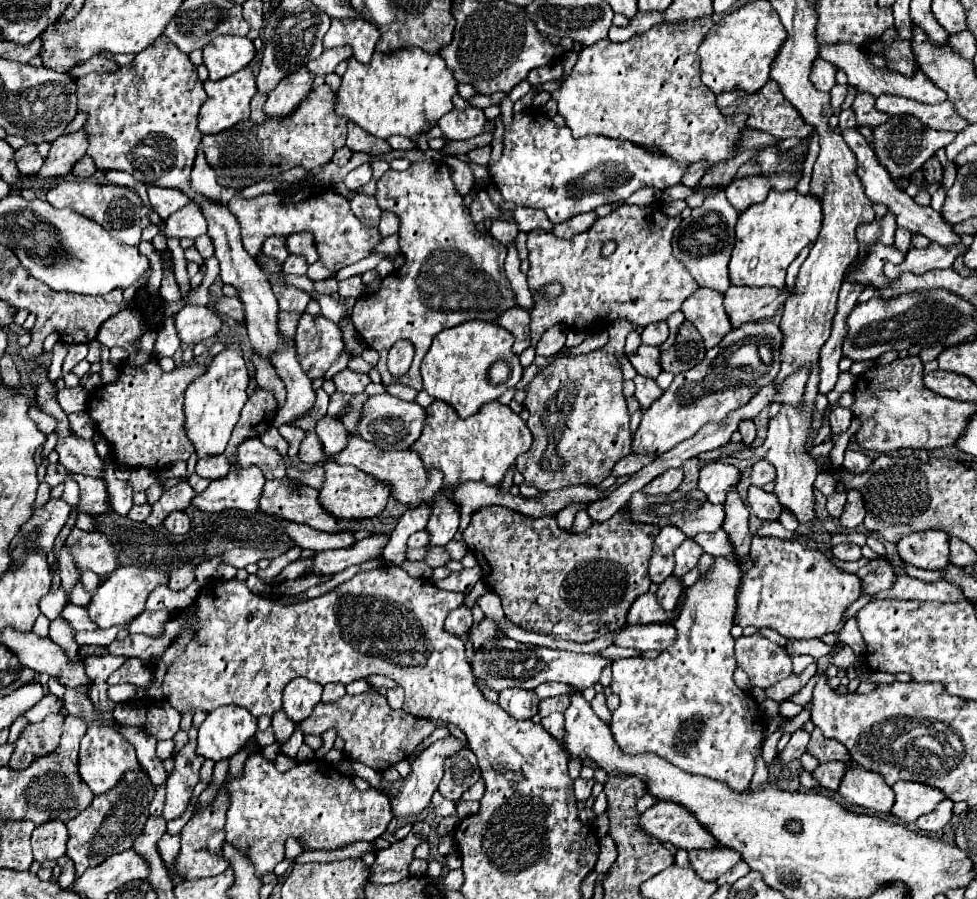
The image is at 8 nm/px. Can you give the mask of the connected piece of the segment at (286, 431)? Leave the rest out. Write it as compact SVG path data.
M286 425L286 427L278 427L278 431L280 431L280 435L282 435L282 437L288 441L288 445L290 445L288 455L294 457L294 455L298 453L300 443L302 443L302 439L306 437L306 433L304 433L302 429L298 429L298 427L290 427L290 425Z

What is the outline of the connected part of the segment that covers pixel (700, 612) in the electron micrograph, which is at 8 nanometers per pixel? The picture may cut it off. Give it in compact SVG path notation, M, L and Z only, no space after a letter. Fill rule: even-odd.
M718 557L714 569L698 579L698 583L686 589L686 601L674 623L678 637L674 645L662 651L656 659L630 657L612 663L612 691L620 697L620 707L612 713L612 735L618 747L630 755L656 753L692 775L704 775L714 781L728 783L734 791L746 791L756 771L756 759L762 747L764 721L758 711L758 703L750 693L744 693L732 681L736 669L734 661L734 637L730 629L734 625L736 611L736 587L740 583L738 565Z

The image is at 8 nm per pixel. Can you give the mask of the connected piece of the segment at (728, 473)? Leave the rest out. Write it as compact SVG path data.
M708 463L700 471L698 479L698 489L708 495L712 503L724 503L726 493L742 481L742 473L734 465L726 463Z

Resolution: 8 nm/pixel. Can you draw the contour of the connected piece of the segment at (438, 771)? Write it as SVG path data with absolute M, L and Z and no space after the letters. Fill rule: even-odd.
M446 737L432 743L414 759L408 777L402 779L400 791L390 803L394 817L412 817L430 805L432 795L436 793L442 779L444 759L462 747L464 745L458 739Z

